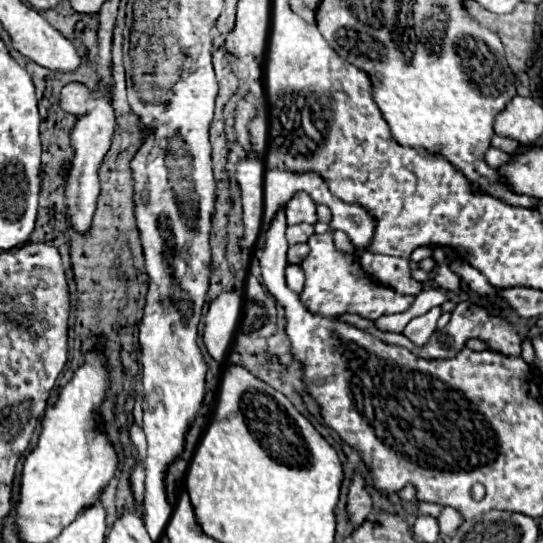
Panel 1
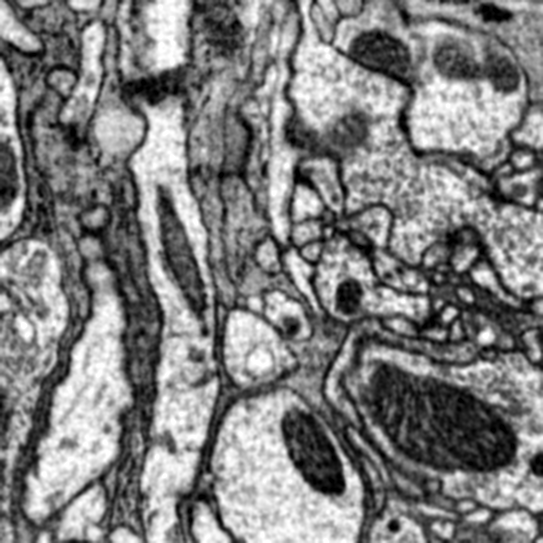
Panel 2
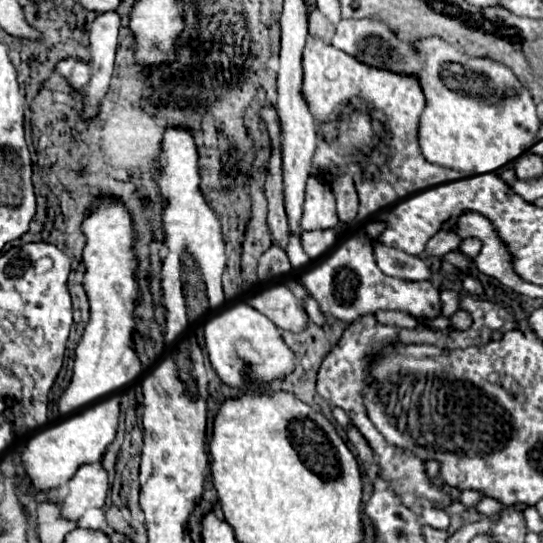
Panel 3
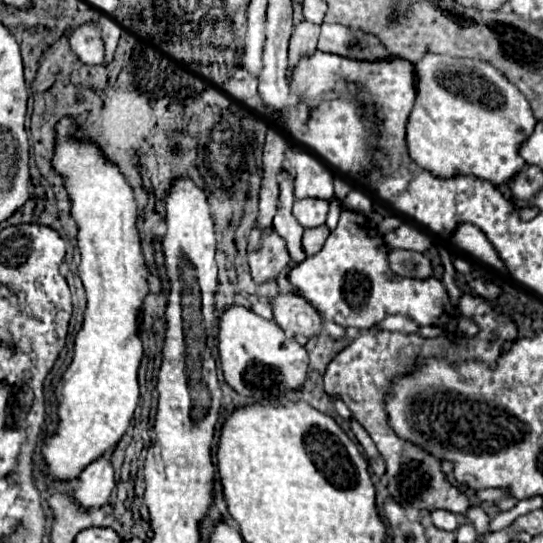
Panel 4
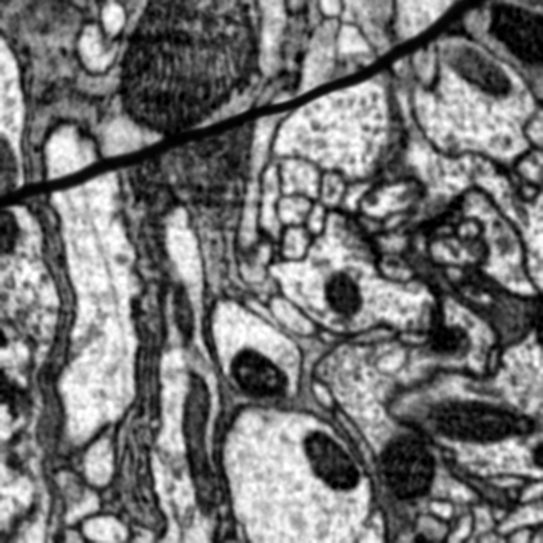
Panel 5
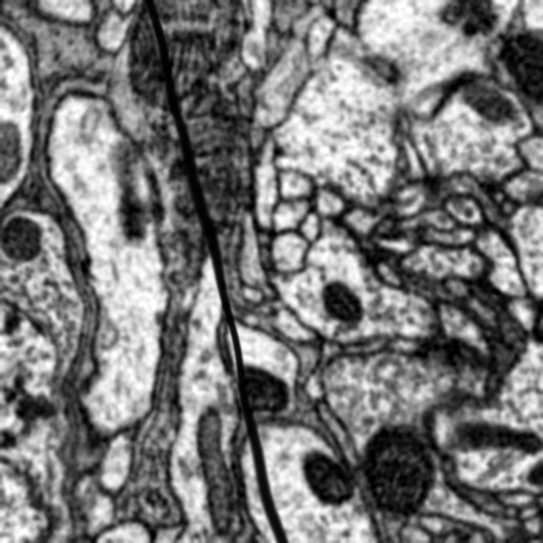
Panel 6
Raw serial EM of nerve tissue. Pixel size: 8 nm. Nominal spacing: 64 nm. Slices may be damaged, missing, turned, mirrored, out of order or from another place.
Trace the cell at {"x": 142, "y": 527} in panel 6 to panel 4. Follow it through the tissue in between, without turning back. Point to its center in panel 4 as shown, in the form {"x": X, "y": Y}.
{"x": 95, "y": 541}

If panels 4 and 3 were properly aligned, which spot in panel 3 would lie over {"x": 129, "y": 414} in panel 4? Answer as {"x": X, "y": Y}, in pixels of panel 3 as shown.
{"x": 119, "y": 406}

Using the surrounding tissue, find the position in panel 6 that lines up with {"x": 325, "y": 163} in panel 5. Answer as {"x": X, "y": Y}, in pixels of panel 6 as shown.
{"x": 322, "y": 177}

